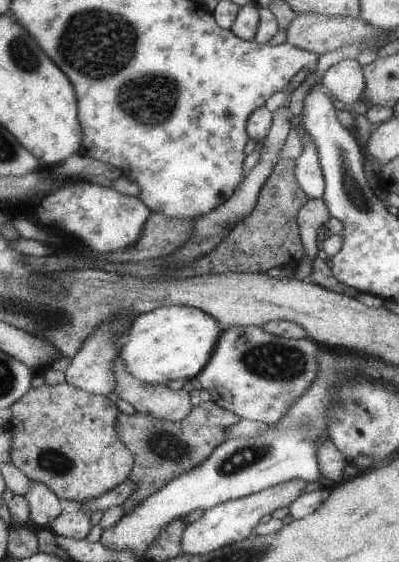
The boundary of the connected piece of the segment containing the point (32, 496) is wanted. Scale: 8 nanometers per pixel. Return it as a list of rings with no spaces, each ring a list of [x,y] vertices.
[[[31,481],[24,497],[30,507],[30,525],[35,529],[49,529],[51,523],[64,511],[59,497],[42,483]]]

